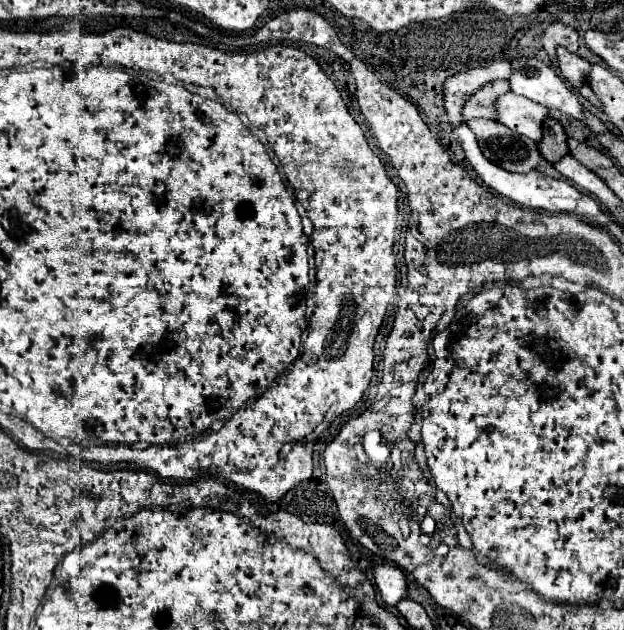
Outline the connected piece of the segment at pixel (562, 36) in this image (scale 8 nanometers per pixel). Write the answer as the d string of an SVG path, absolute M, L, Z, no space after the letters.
M554 21L554 23L550 23L550 25L546 27L546 31L544 31L544 35L542 35L542 45L544 45L548 57L550 57L552 61L556 61L556 47L562 45L562 47L566 47L568 51L576 53L576 51L578 51L578 37L580 37L580 35L578 35L576 29L568 27L568 25L560 23L560 21Z

